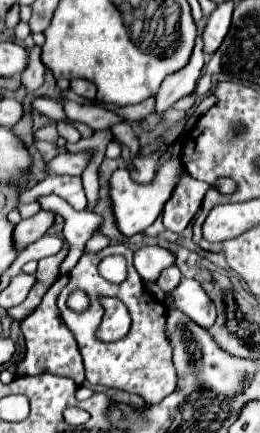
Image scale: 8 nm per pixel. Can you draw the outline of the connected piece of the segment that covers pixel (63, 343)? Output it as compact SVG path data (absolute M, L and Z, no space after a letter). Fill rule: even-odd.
M62 275L46 292L42 304L38 310L34 310L24 322L22 322L22 334L26 338L26 358L18 364L18 376L34 376L40 372L50 372L58 376L74 378L78 386L84 382L84 366L82 356L78 352L78 344L74 340L74 334L68 330L68 326L60 318L60 310L56 306L56 298L62 288L69 282L69 276Z

